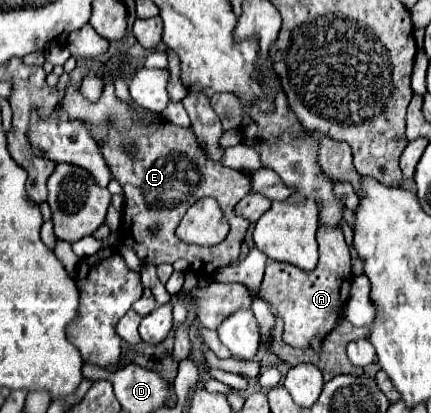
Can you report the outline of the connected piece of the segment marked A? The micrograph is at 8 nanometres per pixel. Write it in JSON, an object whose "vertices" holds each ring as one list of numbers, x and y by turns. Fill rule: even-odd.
{"vertices":[[321,224,317,230,317,244,319,244,319,262,315,270,307,272,291,264,269,260,261,286,261,298,269,304,269,308,275,308,285,322,283,332,285,344,297,348,309,348,313,334,327,336,337,326,353,282,351,256,343,240,343,232,339,232,339,228,335,226]]}

